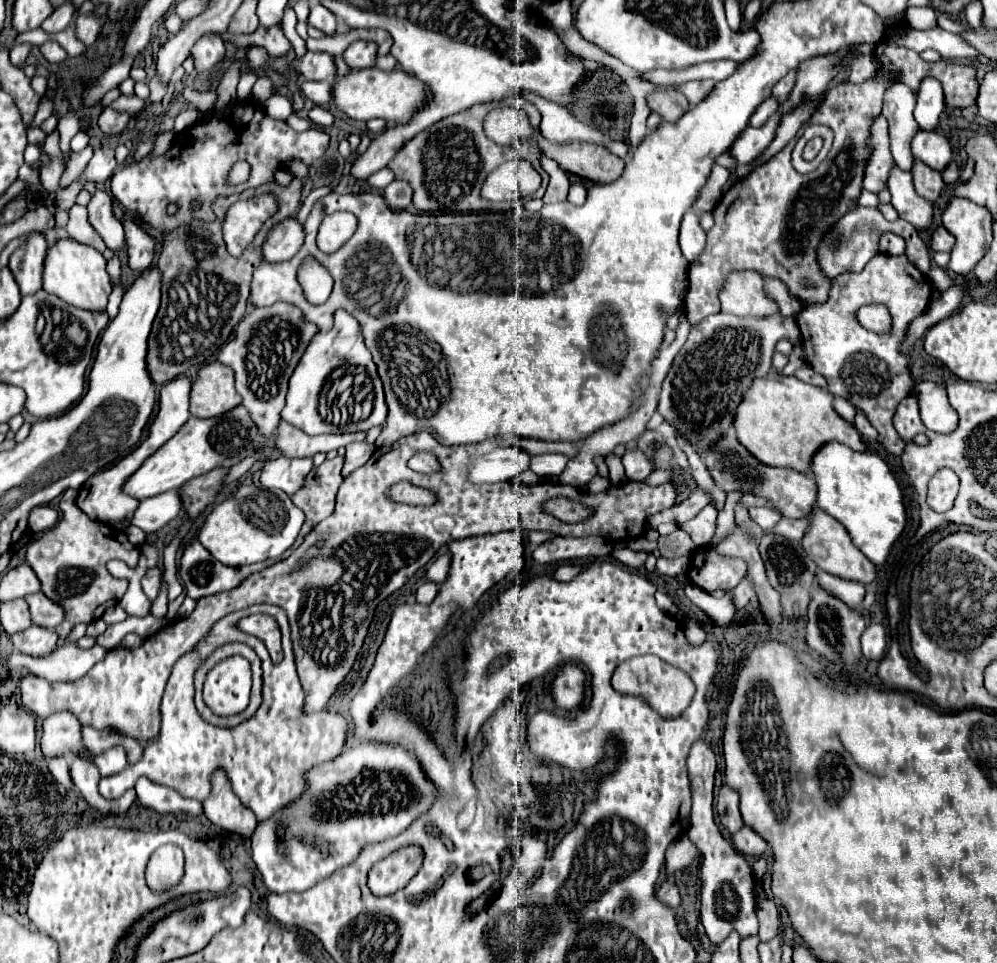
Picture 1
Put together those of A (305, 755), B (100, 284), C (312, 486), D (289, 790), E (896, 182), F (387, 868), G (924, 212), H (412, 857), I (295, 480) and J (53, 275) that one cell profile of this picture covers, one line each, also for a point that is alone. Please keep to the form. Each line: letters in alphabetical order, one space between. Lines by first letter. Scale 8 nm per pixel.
A D
B J
C
E G
F H
I

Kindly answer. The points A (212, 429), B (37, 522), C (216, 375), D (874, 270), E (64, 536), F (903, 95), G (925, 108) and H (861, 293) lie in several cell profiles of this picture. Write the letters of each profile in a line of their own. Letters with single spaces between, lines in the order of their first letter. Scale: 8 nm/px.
A
B
C
D H
E
F
G

